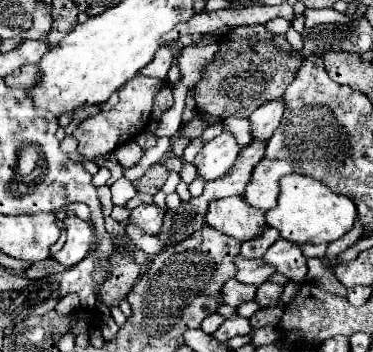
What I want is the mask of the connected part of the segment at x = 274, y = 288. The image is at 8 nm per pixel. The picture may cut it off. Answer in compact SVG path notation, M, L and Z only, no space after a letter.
M264 282L262 286L258 286L258 292L256 292L256 302L260 306L276 306L278 298L282 294L282 286L274 284L274 282Z

